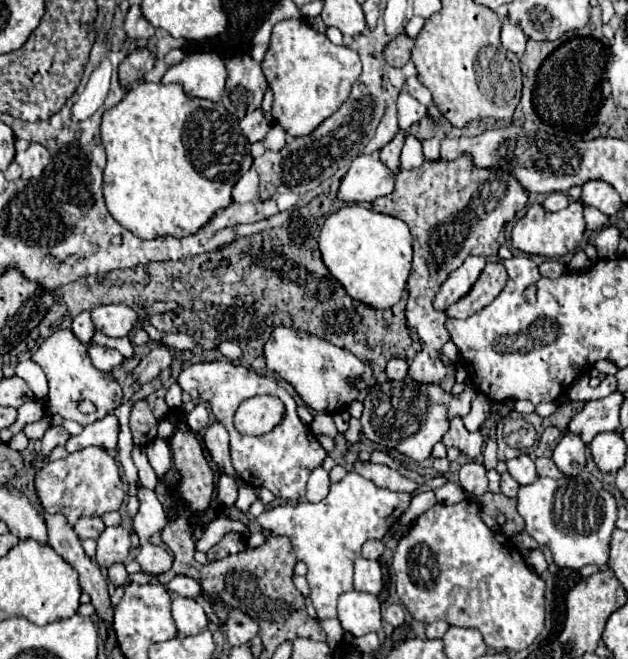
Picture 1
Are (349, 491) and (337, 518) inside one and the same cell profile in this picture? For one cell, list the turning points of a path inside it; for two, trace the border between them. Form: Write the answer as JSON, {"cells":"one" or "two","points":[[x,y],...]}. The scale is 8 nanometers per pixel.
{"cells":"one","points":[[344,505]]}

